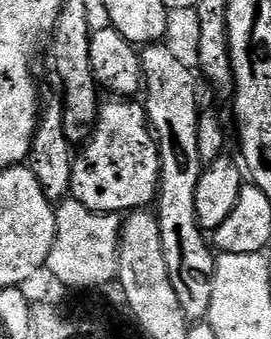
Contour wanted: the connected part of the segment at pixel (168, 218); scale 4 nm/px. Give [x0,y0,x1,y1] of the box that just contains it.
[139,43,217,323]

